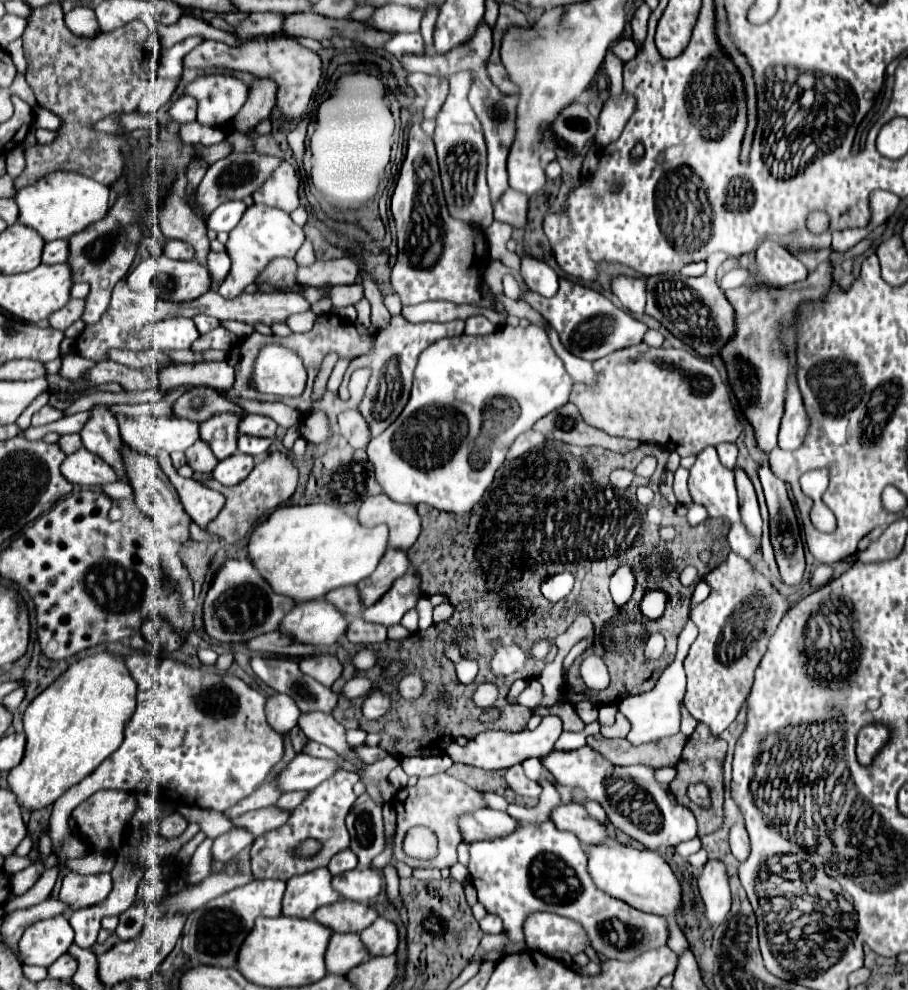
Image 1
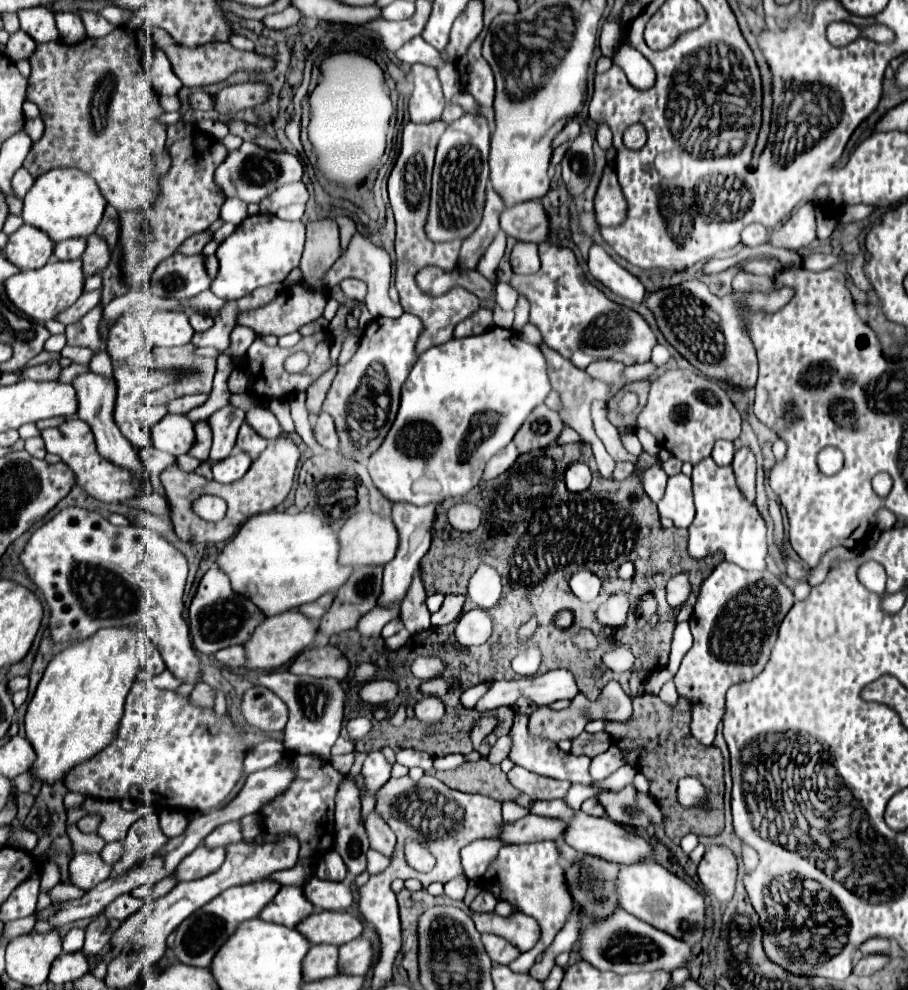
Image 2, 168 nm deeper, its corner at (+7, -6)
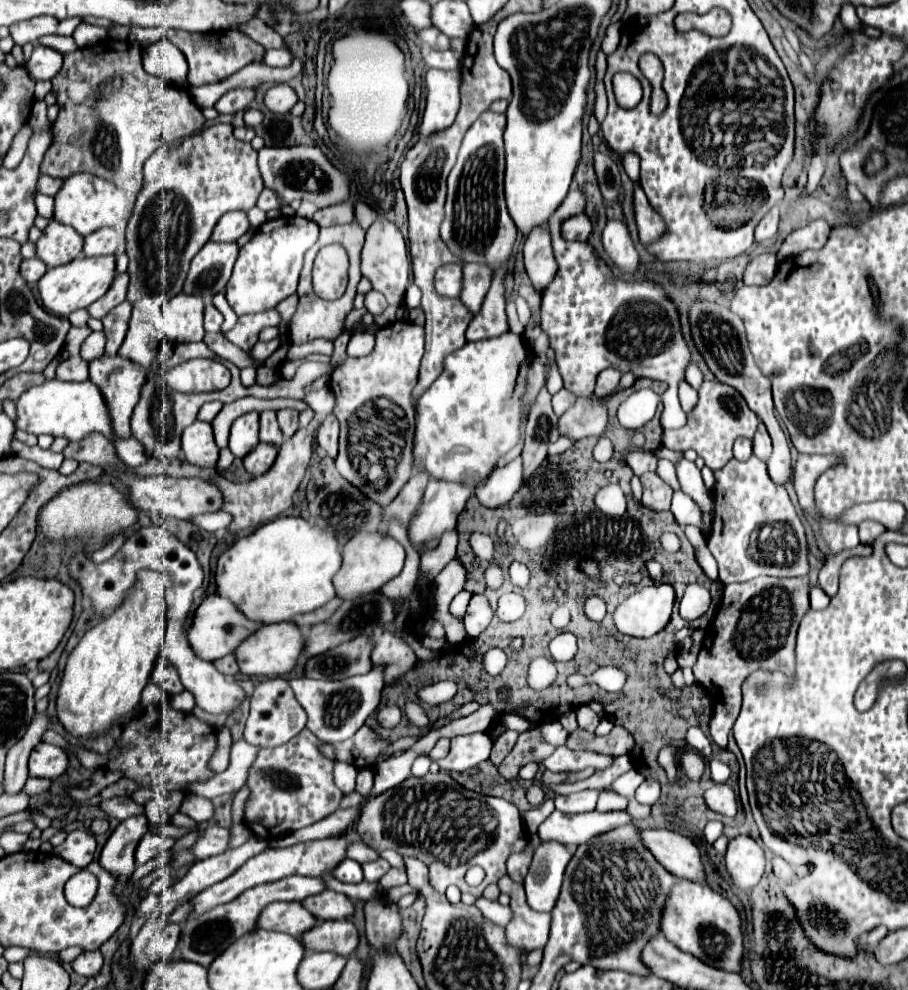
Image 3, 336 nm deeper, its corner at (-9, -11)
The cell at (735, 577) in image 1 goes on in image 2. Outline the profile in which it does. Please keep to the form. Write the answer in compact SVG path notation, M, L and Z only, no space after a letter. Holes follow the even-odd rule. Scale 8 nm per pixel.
M722 562L700 586L690 616L694 646L686 652L674 676L678 694L692 704L692 736L710 746L724 716L724 696L732 684L758 676L772 652L778 626L794 604L792 590L772 572L746 572L736 564Z

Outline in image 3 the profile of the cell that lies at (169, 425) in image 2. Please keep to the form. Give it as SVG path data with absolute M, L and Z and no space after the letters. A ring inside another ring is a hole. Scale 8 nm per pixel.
M194 421L182 433L182 459L200 467L214 467L220 449L214 443L212 425L204 421Z

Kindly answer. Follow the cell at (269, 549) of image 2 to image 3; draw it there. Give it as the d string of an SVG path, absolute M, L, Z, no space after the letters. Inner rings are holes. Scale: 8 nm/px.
M278 517L238 539L220 555L216 587L218 593L232 599L246 617L262 623L280 623L332 601L332 597L336 597L332 577L340 565L342 551L332 533L310 527L302 517Z

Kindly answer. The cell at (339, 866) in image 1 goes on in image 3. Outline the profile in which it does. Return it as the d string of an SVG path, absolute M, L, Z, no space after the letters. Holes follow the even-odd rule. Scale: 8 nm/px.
M342 859L338 863L338 867L334 869L334 877L340 879L342 883L360 883L364 879L360 863L352 861L352 859Z

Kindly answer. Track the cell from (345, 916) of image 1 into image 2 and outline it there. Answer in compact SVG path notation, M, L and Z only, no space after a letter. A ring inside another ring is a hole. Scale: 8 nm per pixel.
M314 912L302 920L296 930L308 938L310 944L346 944L362 934L362 924L348 912Z

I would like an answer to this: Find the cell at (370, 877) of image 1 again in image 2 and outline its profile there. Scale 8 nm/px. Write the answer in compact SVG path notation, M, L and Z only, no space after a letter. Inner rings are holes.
M316 876L304 884L302 892L316 908L322 910L346 910L354 902L354 892L350 890L350 886L346 886L344 882L332 884Z

